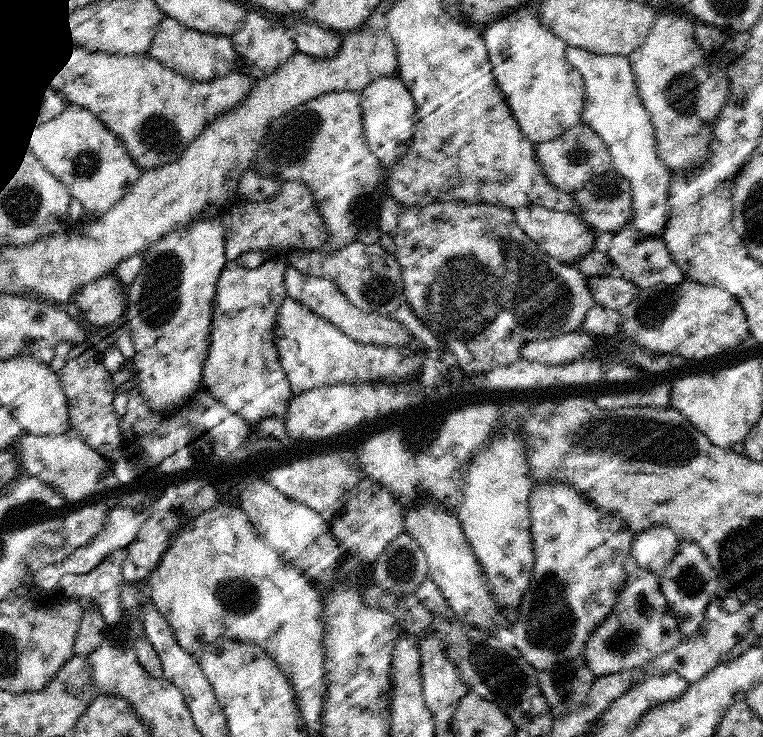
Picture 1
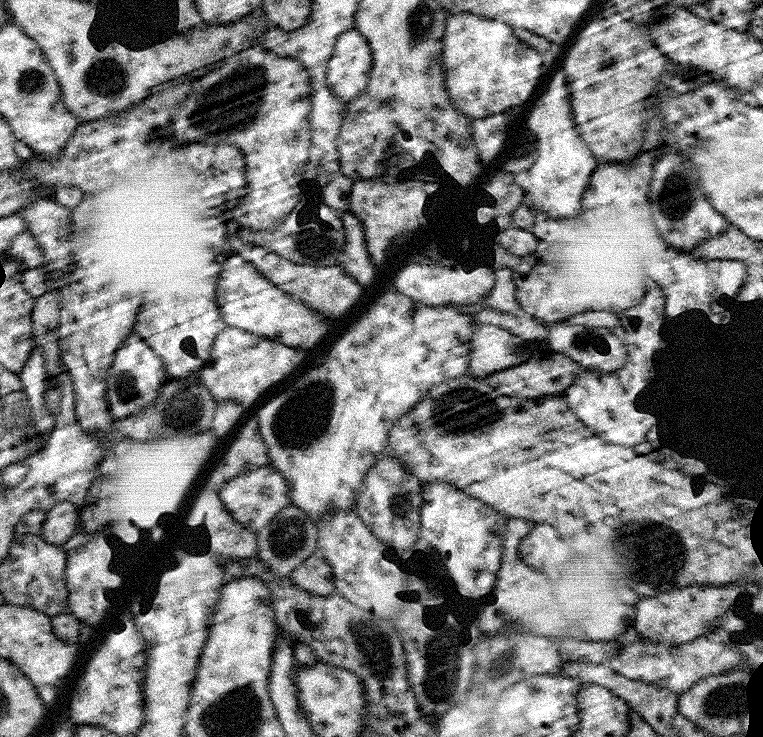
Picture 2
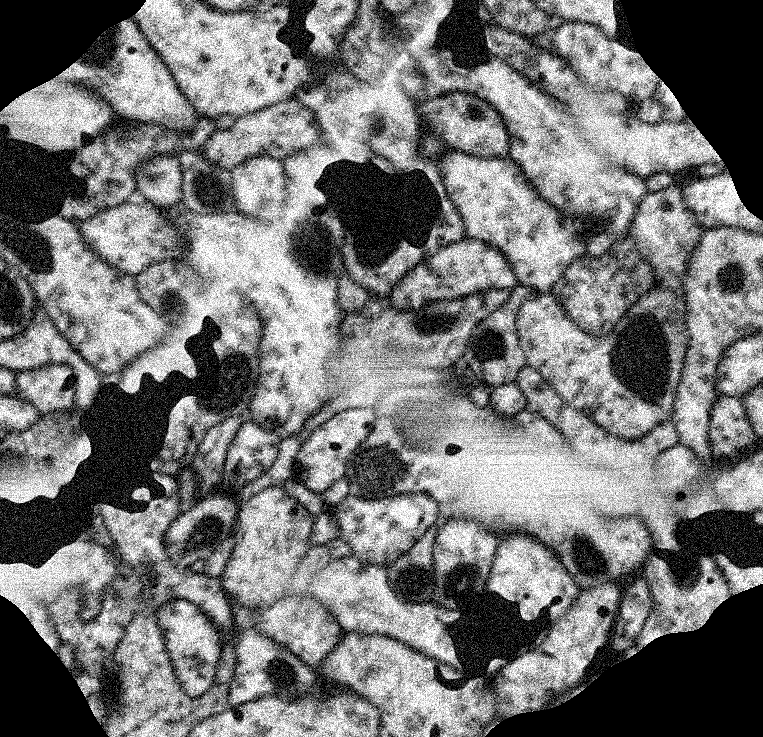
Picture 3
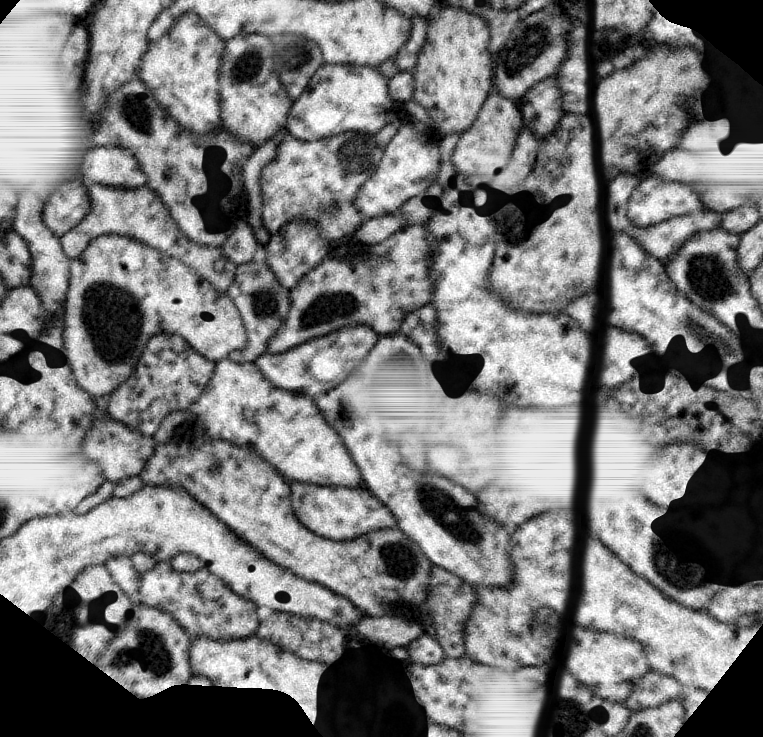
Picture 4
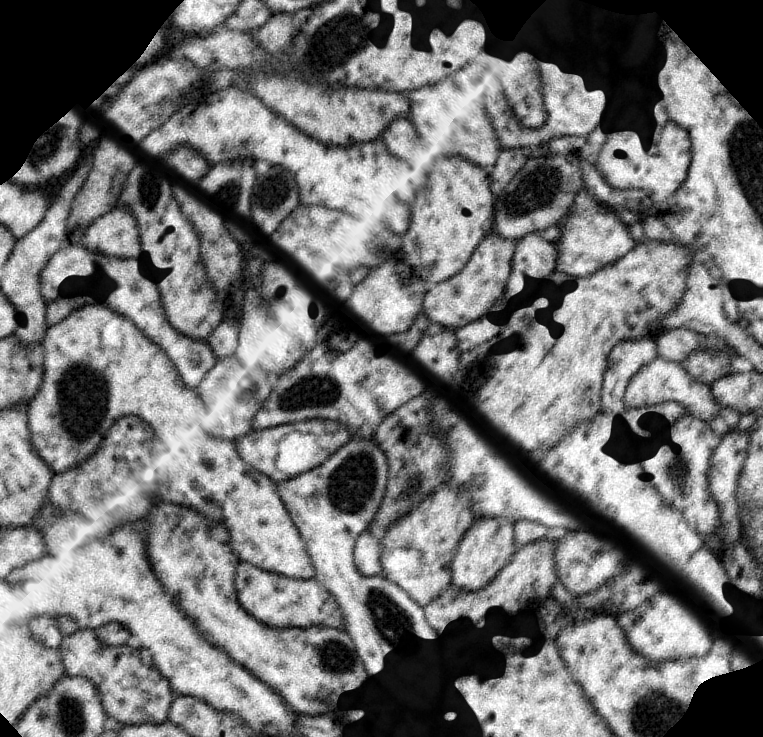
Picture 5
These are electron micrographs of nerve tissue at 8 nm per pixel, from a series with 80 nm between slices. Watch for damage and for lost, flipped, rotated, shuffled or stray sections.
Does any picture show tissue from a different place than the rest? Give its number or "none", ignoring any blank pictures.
none

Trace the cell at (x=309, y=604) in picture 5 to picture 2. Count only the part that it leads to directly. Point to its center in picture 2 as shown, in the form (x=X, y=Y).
(x=136, y=375)

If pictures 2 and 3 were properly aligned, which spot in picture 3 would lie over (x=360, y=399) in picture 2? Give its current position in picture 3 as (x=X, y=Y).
(x=291, y=308)

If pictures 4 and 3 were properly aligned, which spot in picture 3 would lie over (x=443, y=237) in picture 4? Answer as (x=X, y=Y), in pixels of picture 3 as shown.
(x=308, y=375)

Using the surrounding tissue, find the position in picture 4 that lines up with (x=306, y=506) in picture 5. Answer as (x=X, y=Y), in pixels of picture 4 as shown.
(x=348, y=413)

